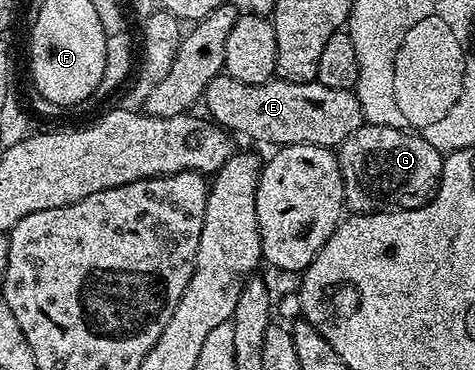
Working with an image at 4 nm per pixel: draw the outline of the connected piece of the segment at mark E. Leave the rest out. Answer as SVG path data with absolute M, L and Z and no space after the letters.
M224 73L209 81L201 103L202 106L207 106L206 114L211 122L218 123L224 131L236 136L244 135L247 139L256 139L259 143L275 143L276 148L289 145L321 145L338 149L350 135L357 133L357 129L365 126L361 101L354 90L329 89L329 85L321 85L317 81L294 83L276 77L261 85L245 85L245 81L237 81L232 75Z

